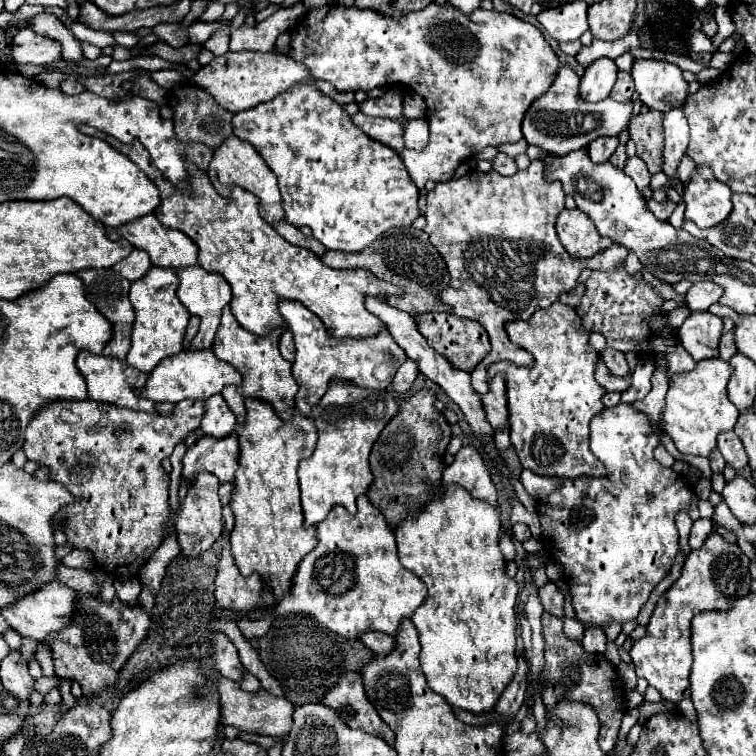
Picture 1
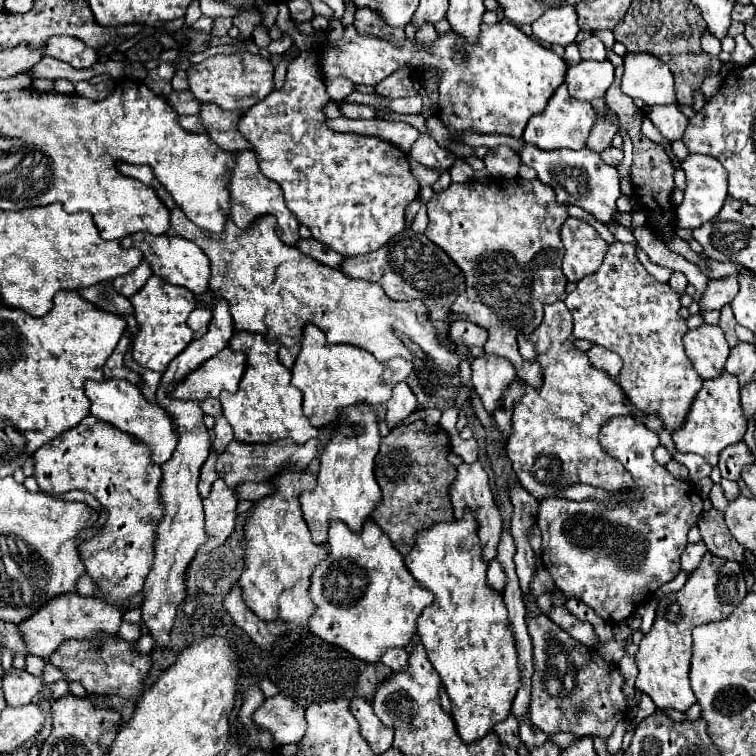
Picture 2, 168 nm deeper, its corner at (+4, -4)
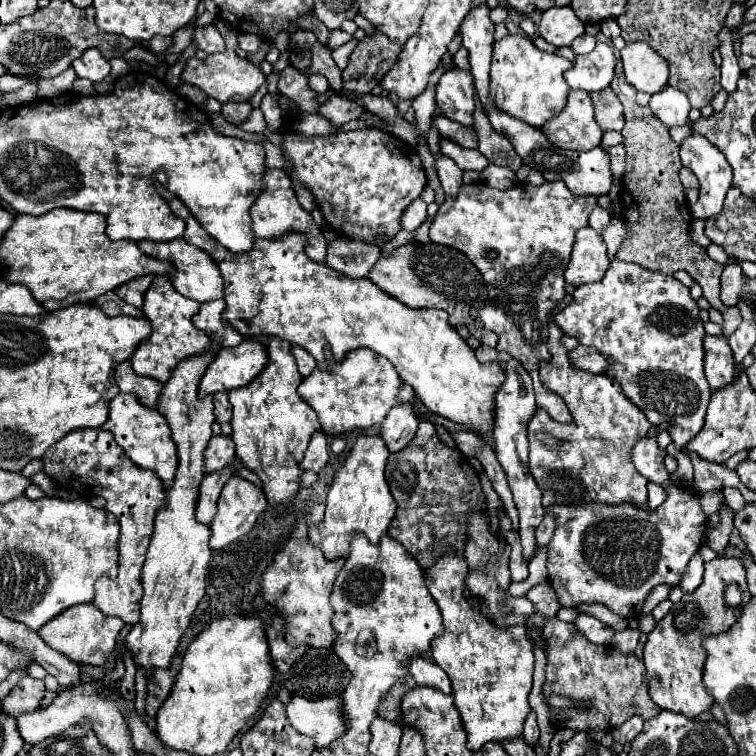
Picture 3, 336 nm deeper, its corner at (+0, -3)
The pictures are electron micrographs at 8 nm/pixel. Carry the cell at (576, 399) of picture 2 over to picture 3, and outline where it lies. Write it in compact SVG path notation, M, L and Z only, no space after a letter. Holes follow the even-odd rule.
M549 323L549 351L553 355L553 359L549 363L541 363L539 367L539 377L541 381L545 381L545 387L551 389L553 393L557 393L559 397L563 397L569 413L573 415L573 423L559 423L555 419L551 419L545 411L537 409L537 413L533 415L533 419L529 421L529 465L531 465L531 473L543 493L543 507L551 507L551 505L589 505L589 503L605 503L605 505L621 505L621 503L635 503L641 509L649 509L647 507L647 479L637 473L633 461L631 461L631 447L641 439L647 437L651 429L657 429L655 425L651 425L647 421L647 417L621 393L619 383L611 381L607 375L603 373L587 373L587 371L573 371L571 363L569 363L569 355L567 349L561 343L561 335L563 331L555 325ZM539 431L547 431L553 433L555 437L563 439L565 443L561 445L561 449L557 451L549 451L545 445L541 445L537 441L537 433Z

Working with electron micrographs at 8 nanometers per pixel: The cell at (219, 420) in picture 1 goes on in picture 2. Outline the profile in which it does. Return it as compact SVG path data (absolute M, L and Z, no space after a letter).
M223 414L215 418L213 432L215 432L213 450L215 450L215 452L223 452L223 450L225 450L225 446L233 440L233 430L231 430L231 426L229 426L229 422L225 420L225 416L223 416Z

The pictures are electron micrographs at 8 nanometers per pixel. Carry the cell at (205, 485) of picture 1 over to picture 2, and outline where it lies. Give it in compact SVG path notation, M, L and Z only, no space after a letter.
M217 480L213 482L209 496L203 498L203 506L207 542L199 548L199 552L211 552L219 548L235 528L237 494L233 492L233 488L225 486L225 482Z

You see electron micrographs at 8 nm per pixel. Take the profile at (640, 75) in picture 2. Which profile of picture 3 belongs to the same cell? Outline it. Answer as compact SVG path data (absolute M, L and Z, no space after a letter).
M637 41L627 43L621 49L621 59L625 65L627 83L643 93L659 93L667 85L669 67L667 61L657 55L649 45Z

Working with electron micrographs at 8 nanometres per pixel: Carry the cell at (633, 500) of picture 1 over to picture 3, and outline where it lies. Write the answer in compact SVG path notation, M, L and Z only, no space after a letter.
M645 437L633 447L633 463L641 475L645 475L649 481L663 485L667 489L667 499L659 509L645 511L635 505L555 505L547 511L557 517L557 529L553 533L553 539L547 547L547 569L549 569L549 581L557 593L557 599L563 607L577 607L581 603L603 603L613 613L621 617L635 617L641 613L641 607L645 603L645 597L649 591L661 583L665 585L679 585L681 575L691 561L691 557L699 551L703 545L705 535L705 521L707 515L701 511L699 497L689 493L687 489L681 489L677 485L669 485L669 473L663 465L665 451L657 447L655 437Z

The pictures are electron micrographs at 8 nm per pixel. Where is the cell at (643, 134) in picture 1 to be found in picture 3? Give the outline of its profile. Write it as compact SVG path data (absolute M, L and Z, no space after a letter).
M621 59L615 65L615 77L611 81L611 89L621 99L625 107L625 127L623 127L623 145L627 151L625 159L625 173L623 173L623 195L621 195L621 207L623 207L623 219L627 225L625 241L621 243L617 251L619 261L631 261L651 271L661 271L665 275L673 275L677 271L687 271L703 289L705 299L715 307L725 323L723 323L723 335L729 337L741 323L739 307L725 307L719 299L719 279L723 273L723 267L715 263L703 247L699 247L689 237L689 205L685 199L685 187L679 181L681 161L679 161L679 145L671 139L667 127L653 115L649 107L641 107L635 101L635 89L625 81L623 75L623 63Z

